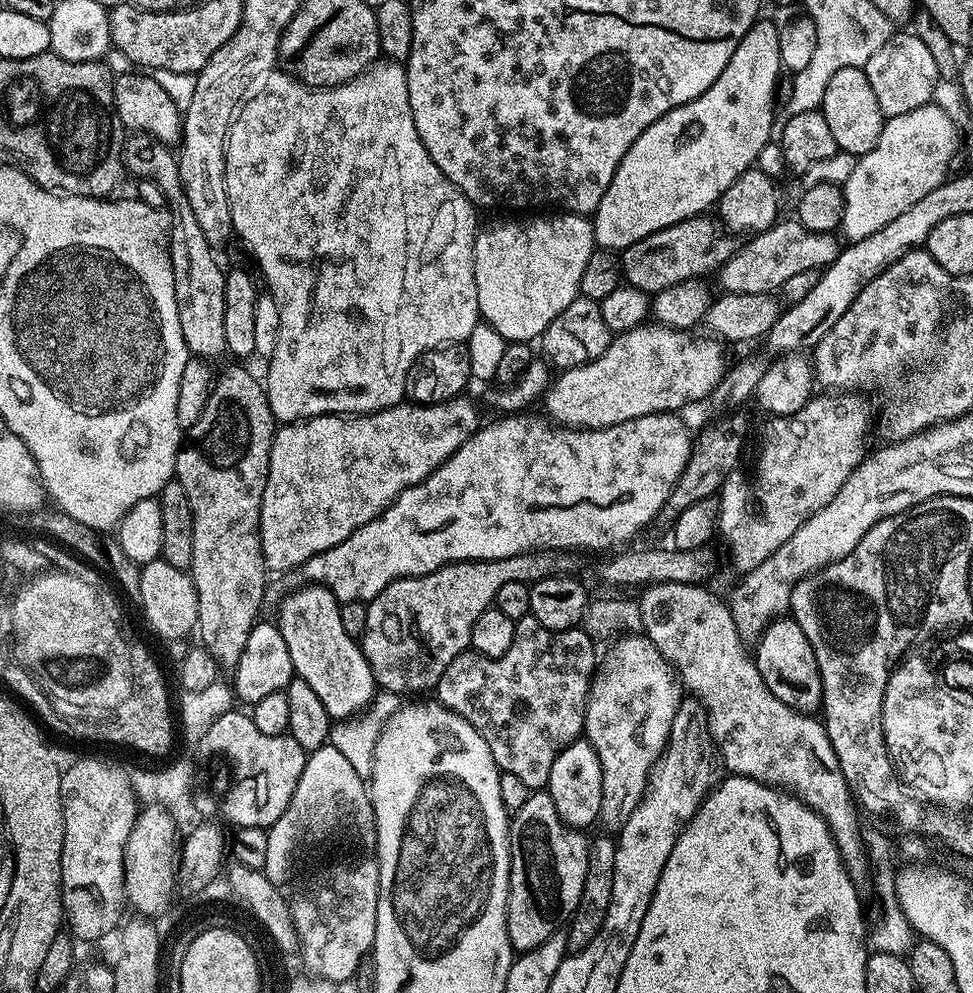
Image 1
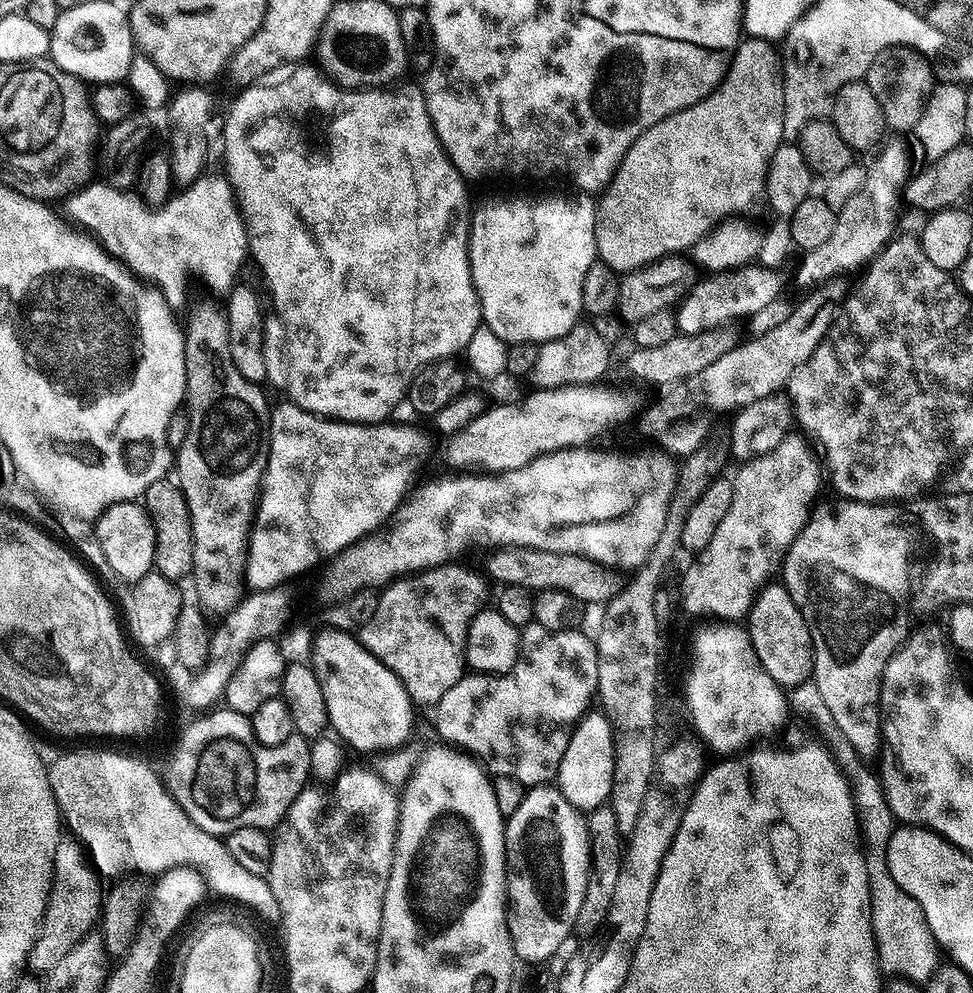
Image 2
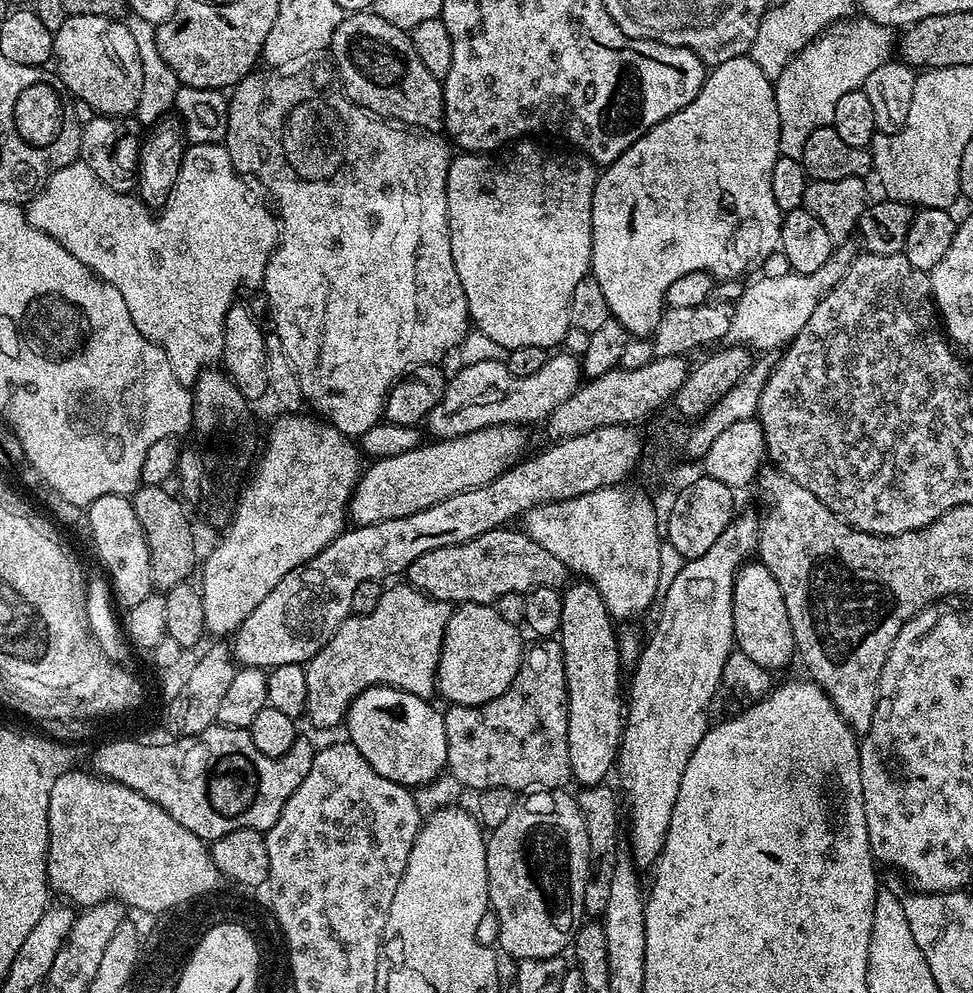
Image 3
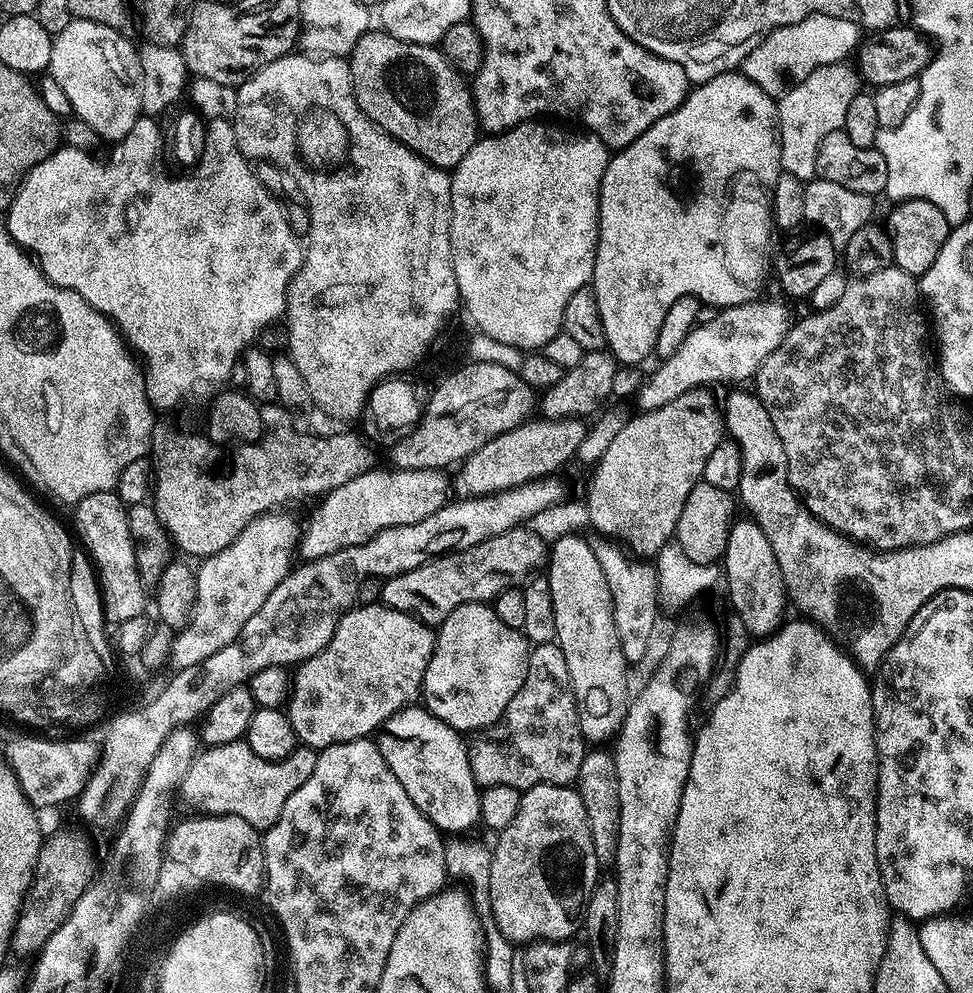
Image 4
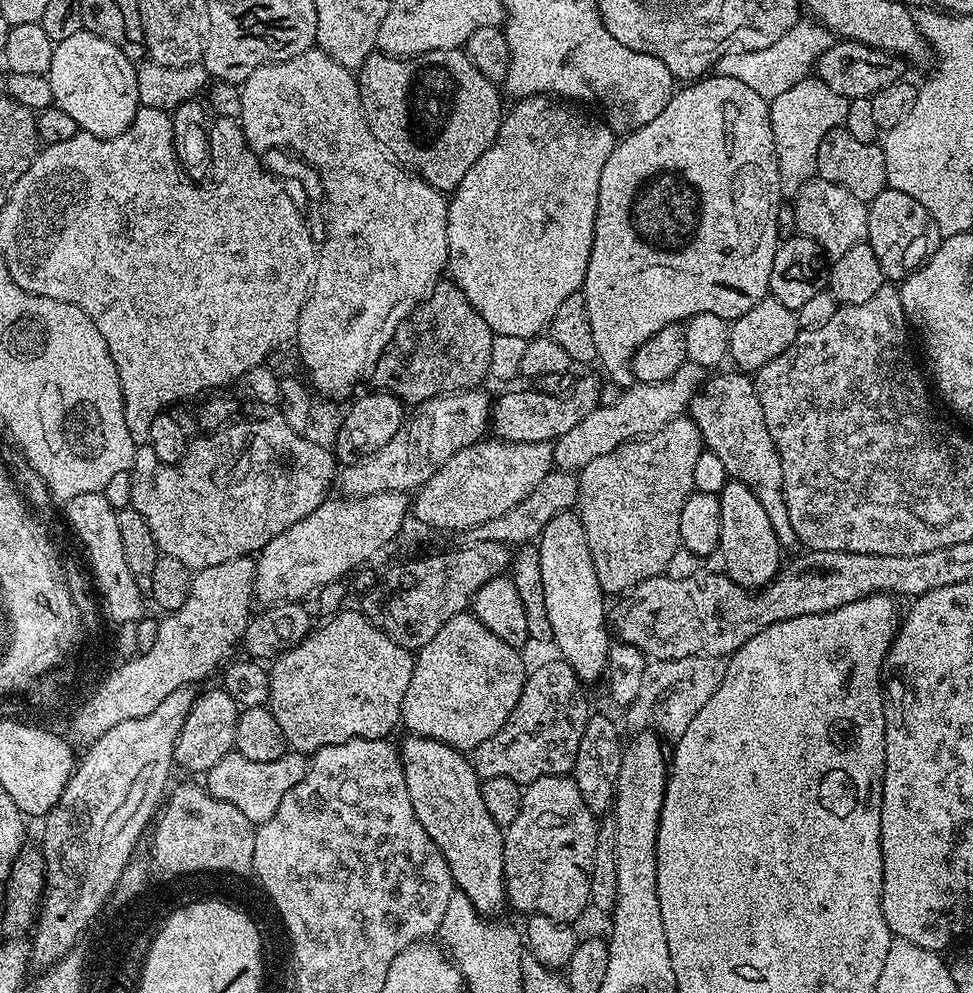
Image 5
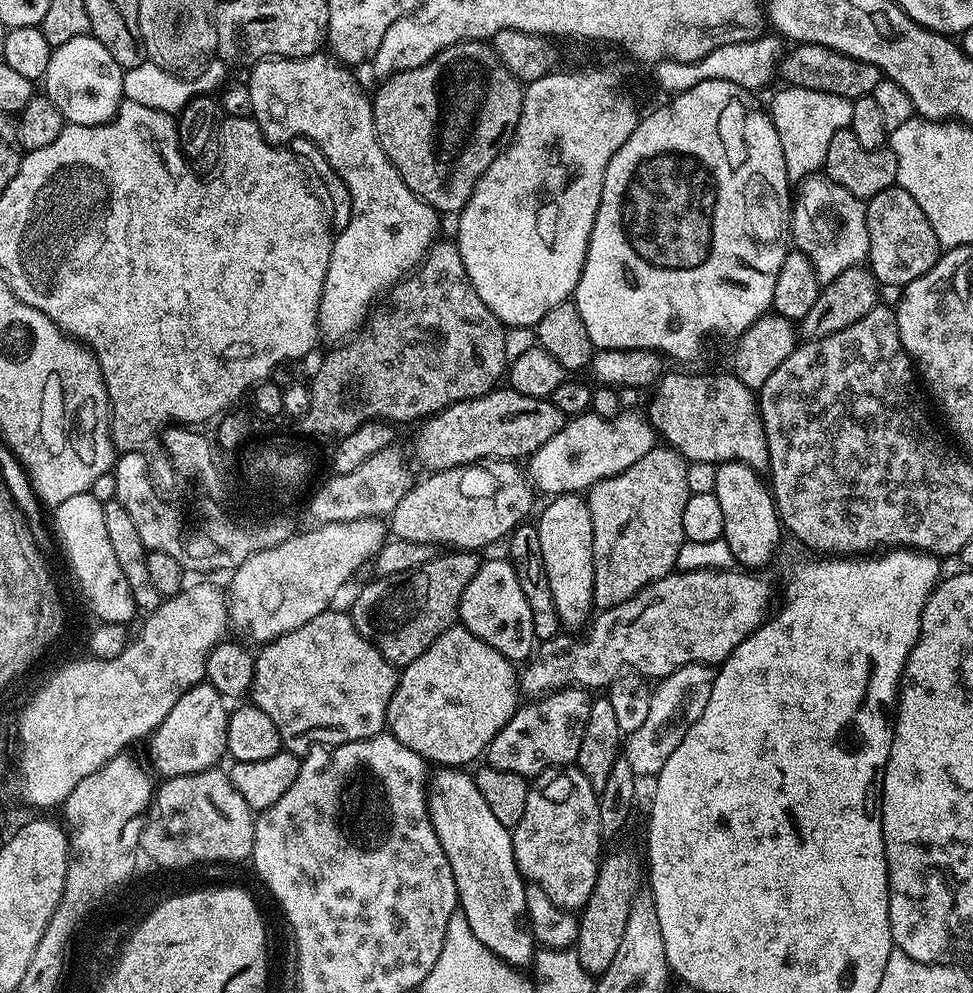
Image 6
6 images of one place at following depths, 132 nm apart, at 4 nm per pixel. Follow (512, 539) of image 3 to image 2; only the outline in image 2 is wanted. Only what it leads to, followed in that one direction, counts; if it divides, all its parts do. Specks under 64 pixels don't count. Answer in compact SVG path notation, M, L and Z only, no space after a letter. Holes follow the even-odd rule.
M508 547L493 551L487 558L484 567L496 583L517 583L518 586L526 586L531 592L538 589L566 590L580 597L581 601L593 600L598 606L605 606L619 593L624 593L637 578L635 571L608 567L592 559L568 553L514 550Z

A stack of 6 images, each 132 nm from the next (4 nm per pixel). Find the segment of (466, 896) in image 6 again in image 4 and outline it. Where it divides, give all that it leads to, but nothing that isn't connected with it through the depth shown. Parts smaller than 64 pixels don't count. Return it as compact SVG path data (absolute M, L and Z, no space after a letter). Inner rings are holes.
M423 706L399 708L389 717L386 731L388 733L378 740L382 758L386 766L390 766L394 778L402 782L402 790L410 794L410 802L422 810L424 817L444 834L464 834L467 828L477 827L480 824L480 788L470 770L465 737Z

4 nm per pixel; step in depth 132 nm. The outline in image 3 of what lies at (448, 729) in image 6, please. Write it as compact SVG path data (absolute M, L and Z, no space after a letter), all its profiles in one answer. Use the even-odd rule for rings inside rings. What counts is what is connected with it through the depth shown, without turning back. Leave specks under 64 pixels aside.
M462 604L459 605L453 611L452 616L448 619L448 625L444 631L444 645L440 651L440 665L436 671L436 682L438 685L439 695L444 695L448 699L447 703L449 705L454 704L485 704L490 702L494 698L498 698L500 695L505 692L507 688L514 682L514 678L518 674L520 669L520 663L524 660L524 653L526 651L526 643L520 637L521 629L517 625L506 622L506 618L502 618L502 614L498 614L498 610L492 604Z

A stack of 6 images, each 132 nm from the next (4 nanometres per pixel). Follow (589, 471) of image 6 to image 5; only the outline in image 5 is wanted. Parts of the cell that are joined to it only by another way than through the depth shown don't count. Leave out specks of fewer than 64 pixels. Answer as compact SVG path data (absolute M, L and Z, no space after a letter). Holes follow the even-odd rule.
M678 371L661 384L637 383L634 388L625 387L619 403L609 408L595 408L590 414L586 414L586 418L582 418L582 422L578 422L578 426L574 426L574 430L555 441L555 463L561 469L579 470L585 464L594 462L594 458L614 450L618 445L654 432L662 422L681 415L689 407L690 397L698 388L698 384L684 375L683 371Z

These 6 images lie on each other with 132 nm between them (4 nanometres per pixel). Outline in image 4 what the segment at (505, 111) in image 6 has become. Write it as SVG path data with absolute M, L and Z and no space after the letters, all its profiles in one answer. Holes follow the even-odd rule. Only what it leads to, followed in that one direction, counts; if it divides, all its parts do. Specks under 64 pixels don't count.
M369 30L354 42L346 59L352 83L358 93L358 103L366 110L368 119L435 168L455 168L476 145L478 125L469 81L462 75L461 69L444 56L439 47L430 44L404 44L389 32Z

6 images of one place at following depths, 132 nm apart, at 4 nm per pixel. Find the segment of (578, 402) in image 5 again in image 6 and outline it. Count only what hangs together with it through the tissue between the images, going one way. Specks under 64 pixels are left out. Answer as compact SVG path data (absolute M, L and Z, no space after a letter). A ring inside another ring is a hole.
M500 386L477 400L463 400L427 417L417 427L421 428L416 432L412 452L417 462L429 473L475 464L489 458L527 458L550 442L550 438L562 430L565 422L562 410L558 410L551 399L526 397L512 387Z

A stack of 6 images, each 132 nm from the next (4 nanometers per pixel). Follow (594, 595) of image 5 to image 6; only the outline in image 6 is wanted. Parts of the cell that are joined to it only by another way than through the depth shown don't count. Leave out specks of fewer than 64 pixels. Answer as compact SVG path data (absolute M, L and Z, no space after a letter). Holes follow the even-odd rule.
M566 492L563 496L551 497L547 503L540 512L540 520L535 521L535 526L542 545L542 562L546 562L546 578L550 578L550 594L554 594L554 606L560 615L561 625L568 630L580 630L589 623L594 608L594 526L588 502L583 495Z

